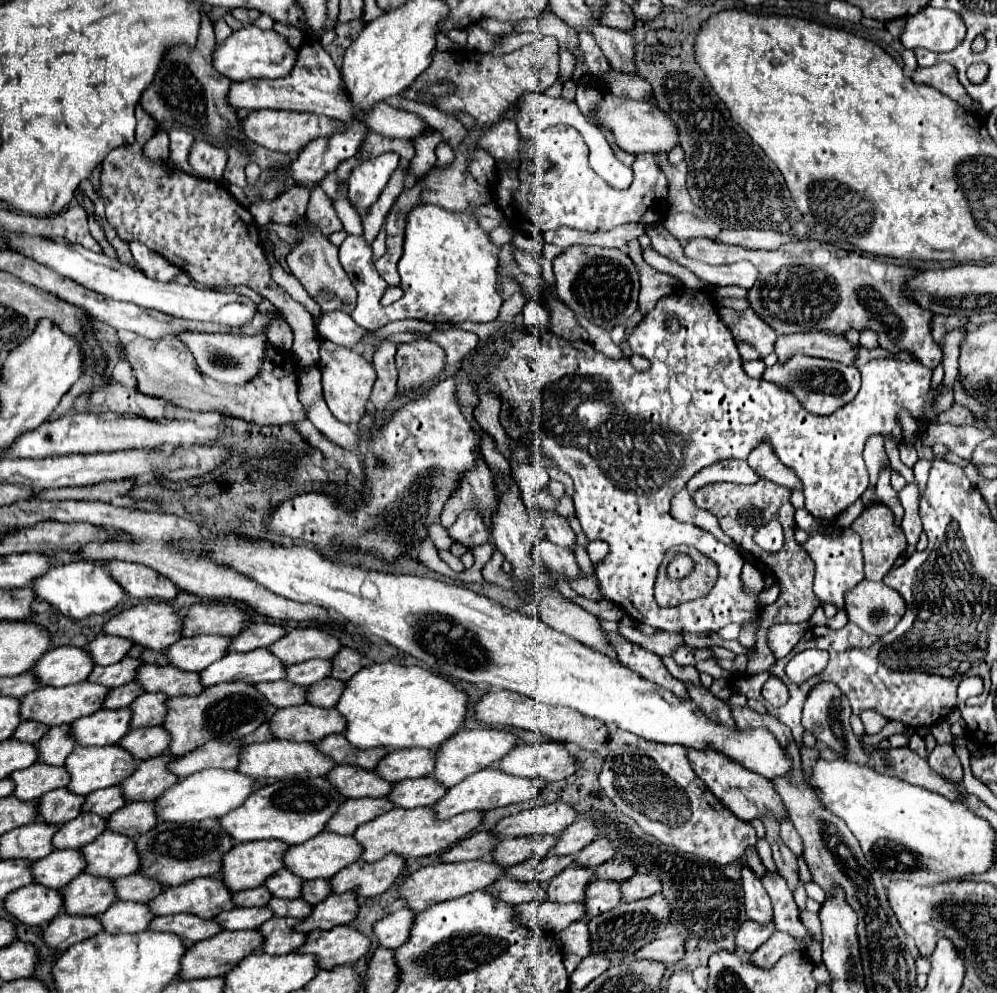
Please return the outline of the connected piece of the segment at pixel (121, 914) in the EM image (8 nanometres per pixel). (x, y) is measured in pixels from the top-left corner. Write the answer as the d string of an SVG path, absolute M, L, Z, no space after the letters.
M118 900L114 902L102 916L102 926L110 934L120 934L120 932L142 932L148 928L152 922L154 914L150 914L148 904L140 902L126 902Z

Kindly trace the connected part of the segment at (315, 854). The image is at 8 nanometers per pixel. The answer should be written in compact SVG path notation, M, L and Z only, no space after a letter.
M322 832L304 844L292 846L284 856L284 864L304 880L332 878L338 870L358 862L362 852L354 836Z

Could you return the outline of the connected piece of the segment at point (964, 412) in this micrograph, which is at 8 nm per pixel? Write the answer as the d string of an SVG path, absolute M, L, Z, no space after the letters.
M954 404L948 412L944 412L944 414L940 414L938 416L938 422L940 424L964 424L964 422L974 422L974 416L972 416L972 412L966 408L966 406L962 406L962 404Z

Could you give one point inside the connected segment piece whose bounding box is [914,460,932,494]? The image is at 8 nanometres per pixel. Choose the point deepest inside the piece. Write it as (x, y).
(921, 469)

